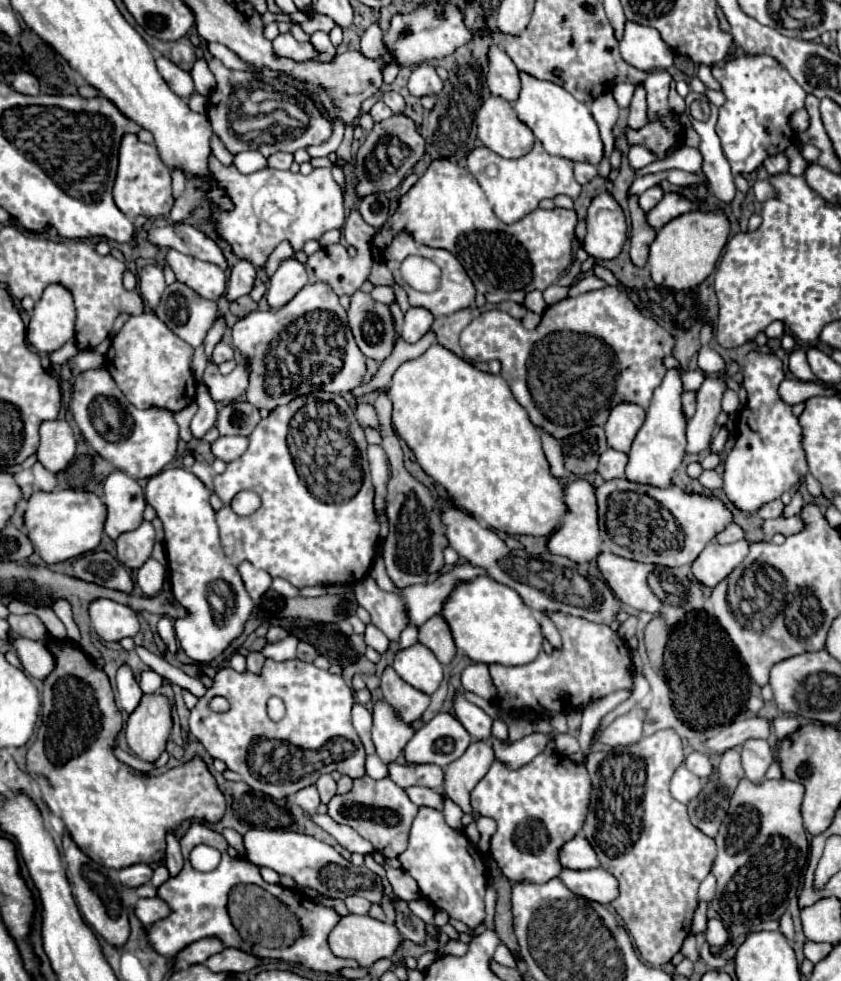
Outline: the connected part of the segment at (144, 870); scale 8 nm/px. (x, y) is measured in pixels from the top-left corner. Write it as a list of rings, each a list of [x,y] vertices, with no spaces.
[[[136,863],[118,871],[120,883],[126,887],[140,887],[152,879],[152,867],[144,863]]]

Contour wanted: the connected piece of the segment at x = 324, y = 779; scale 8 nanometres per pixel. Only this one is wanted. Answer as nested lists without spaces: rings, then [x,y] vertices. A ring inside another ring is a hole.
[[[322,775],[318,779],[316,787],[318,787],[318,793],[320,793],[322,803],[328,803],[336,795],[336,781],[332,779],[332,775]]]

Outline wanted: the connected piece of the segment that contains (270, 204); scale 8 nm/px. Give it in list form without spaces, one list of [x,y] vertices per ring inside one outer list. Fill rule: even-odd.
[[[210,155],[208,169],[234,205],[232,211],[220,211],[214,203],[210,203],[208,221],[214,223],[216,235],[230,245],[232,253],[250,261],[256,271],[264,269],[278,243],[288,241],[294,251],[302,251],[306,241],[318,241],[326,231],[344,225],[342,191],[330,169],[320,167],[310,175],[302,175],[264,167],[256,173],[244,175],[234,165],[222,165],[214,155]]]

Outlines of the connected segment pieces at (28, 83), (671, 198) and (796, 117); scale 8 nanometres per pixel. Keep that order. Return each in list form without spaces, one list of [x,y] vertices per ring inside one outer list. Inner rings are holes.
[[[16,73],[14,81],[12,81],[12,87],[18,91],[18,93],[24,93],[24,95],[38,95],[40,93],[40,87],[38,87],[38,79],[30,73]]]
[[[666,193],[664,199],[648,213],[648,223],[654,229],[660,229],[668,221],[672,221],[674,217],[680,217],[680,215],[692,211],[692,209],[694,209],[692,199],[688,199],[688,197],[680,195],[680,193]]]
[[[800,109],[800,111],[796,111],[792,117],[790,117],[790,127],[794,129],[794,131],[806,131],[808,129],[808,125],[810,125],[810,115],[806,113],[806,109]]]

